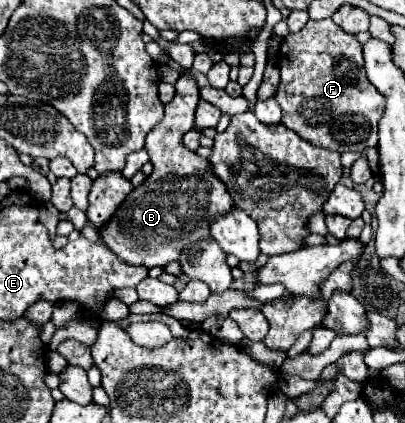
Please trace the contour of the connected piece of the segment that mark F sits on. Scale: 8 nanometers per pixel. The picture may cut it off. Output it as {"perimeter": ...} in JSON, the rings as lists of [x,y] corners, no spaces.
{"perimeter":[[[331,18],[309,20],[299,32],[283,38],[279,54],[281,84],[275,94],[277,104],[283,110],[283,124],[293,132],[299,132],[305,140],[321,148],[337,152],[363,152],[369,146],[377,146],[377,122],[385,110],[385,98],[369,84],[363,68],[363,48],[355,36],[343,32]]]}

